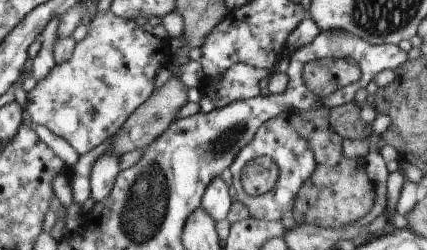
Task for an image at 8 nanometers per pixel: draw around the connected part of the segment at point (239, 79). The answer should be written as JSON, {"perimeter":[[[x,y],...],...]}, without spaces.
{"perimeter":[[[238,62],[219,80],[209,80],[204,76],[198,85],[201,111],[209,114],[235,101],[260,96],[260,81],[264,77],[270,79],[272,73],[271,70]]]}

